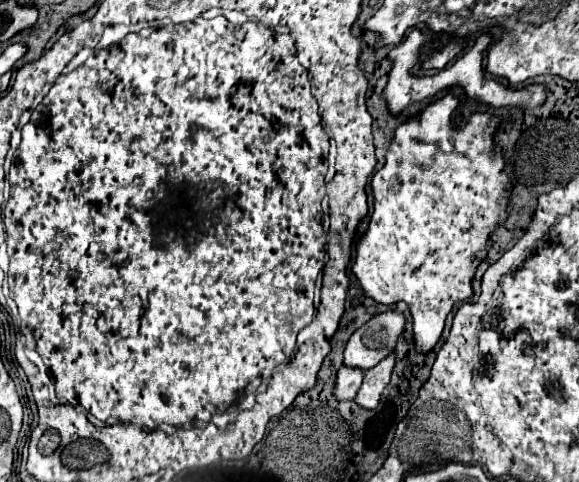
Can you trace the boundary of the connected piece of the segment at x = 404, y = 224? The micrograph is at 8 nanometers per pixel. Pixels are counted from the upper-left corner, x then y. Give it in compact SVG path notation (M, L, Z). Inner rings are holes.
M444 95L428 103L416 117L396 127L386 153L386 163L374 173L370 187L374 211L368 231L356 243L356 257L350 271L358 279L364 297L382 305L404 301L412 315L412 337L416 353L428 353L440 339L444 321L456 303L472 297L472 279L478 265L488 255L490 235L508 219L508 201L512 185L504 173L500 147L494 143L502 117L490 113L472 113L464 129L456 121L460 99Z

